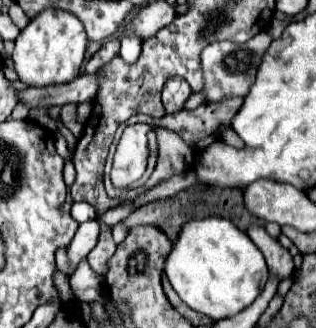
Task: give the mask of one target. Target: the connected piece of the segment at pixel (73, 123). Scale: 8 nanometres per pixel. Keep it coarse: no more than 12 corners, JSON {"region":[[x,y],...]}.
{"region":[[73,103],[63,105],[61,121],[77,139],[83,125],[77,121]]}

